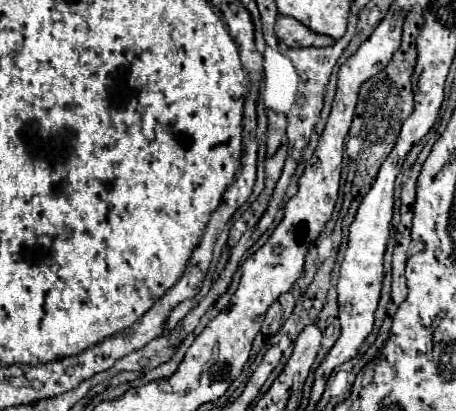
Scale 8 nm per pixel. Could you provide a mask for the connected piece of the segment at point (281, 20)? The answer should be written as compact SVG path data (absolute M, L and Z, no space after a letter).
M278 16L276 18L276 36L290 48L302 48L302 46L332 46L334 40L328 36L314 34L304 24L300 24L296 18L290 16Z

